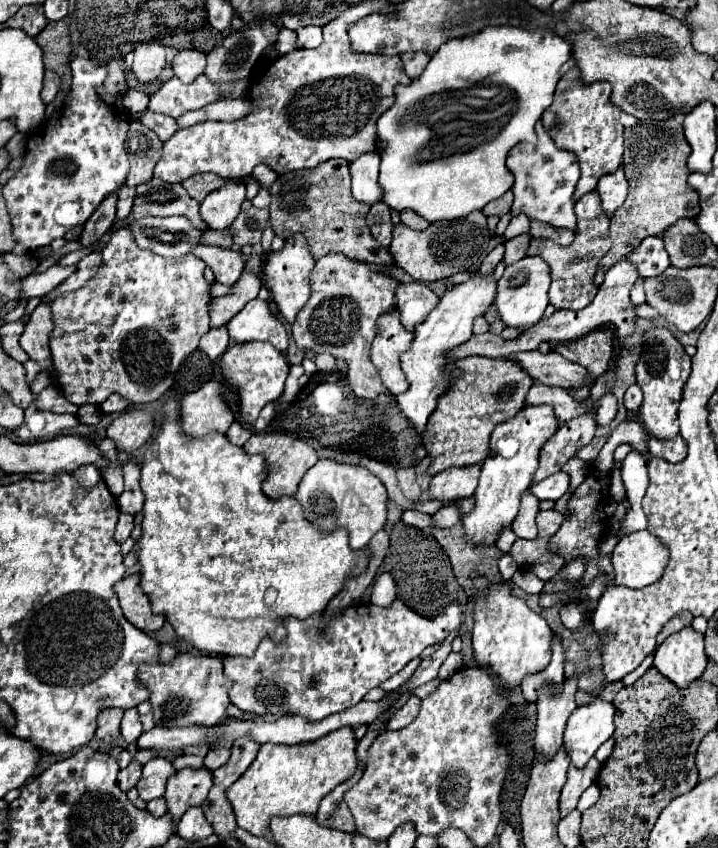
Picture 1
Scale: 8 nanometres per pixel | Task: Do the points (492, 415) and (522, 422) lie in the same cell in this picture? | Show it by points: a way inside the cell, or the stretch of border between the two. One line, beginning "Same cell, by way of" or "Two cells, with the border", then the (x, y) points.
Two cells, with the border (483, 463), (489, 456), (490, 438), (493, 430), (496, 429), (498, 424), (517, 414), (526, 404)

